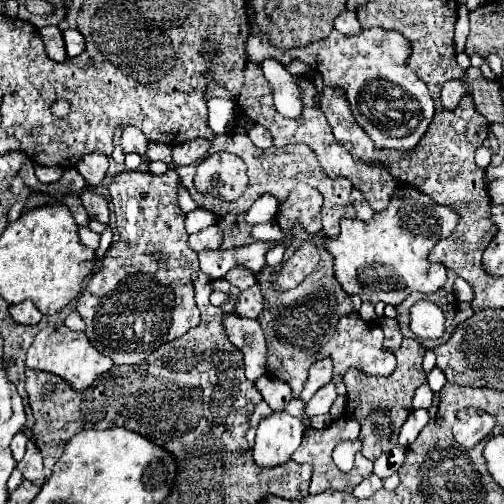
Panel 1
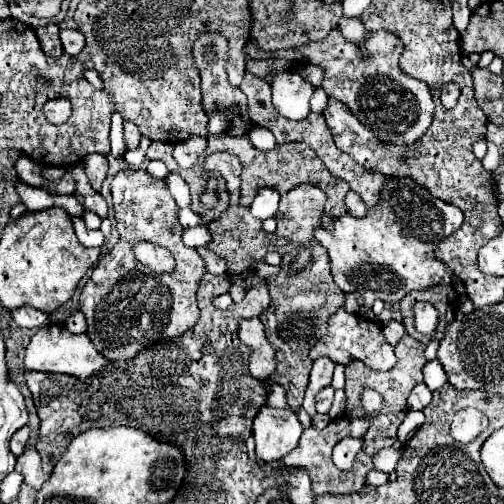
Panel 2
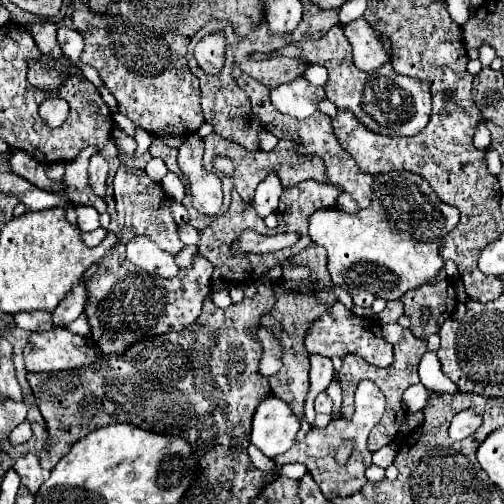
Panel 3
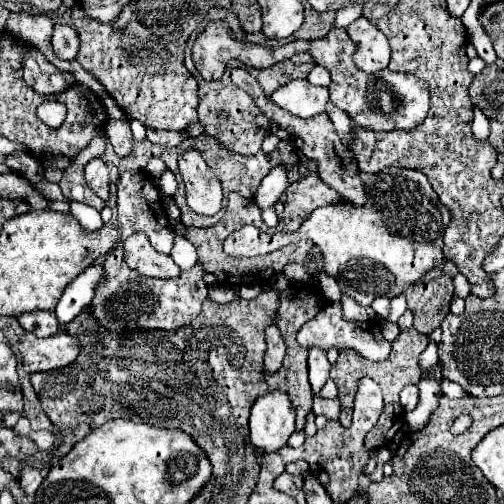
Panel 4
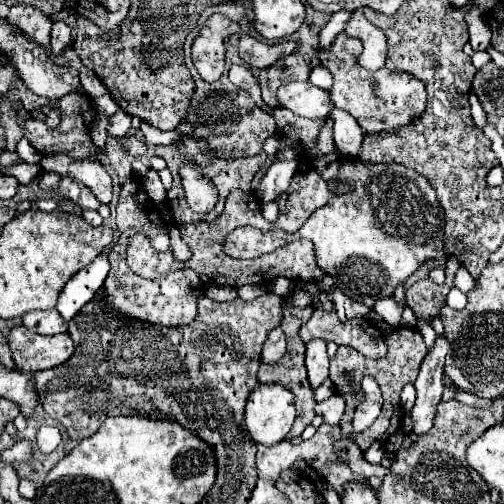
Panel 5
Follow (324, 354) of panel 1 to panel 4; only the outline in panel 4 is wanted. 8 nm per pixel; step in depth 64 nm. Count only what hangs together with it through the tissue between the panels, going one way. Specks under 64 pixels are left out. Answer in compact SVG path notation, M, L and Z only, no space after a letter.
M340 302L328 304L308 324L304 324L302 330L298 332L298 342L304 348L318 346L324 352L328 352L330 348L336 348L336 350L352 348L360 356L364 356L364 358L368 358L372 362L384 362L384 360L388 360L388 354L390 354L390 342L384 340L384 336L380 332L380 326L374 320L366 320L366 322L350 322L350 320L344 320L344 316L342 316L342 304Z

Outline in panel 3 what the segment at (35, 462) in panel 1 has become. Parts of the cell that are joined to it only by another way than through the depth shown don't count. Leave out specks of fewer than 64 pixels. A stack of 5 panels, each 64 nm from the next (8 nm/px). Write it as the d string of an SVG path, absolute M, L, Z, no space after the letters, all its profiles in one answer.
M24 454L20 456L16 462L14 462L14 470L20 474L22 478L22 484L34 494L42 482L44 482L44 472L42 472L42 466L40 466L40 460L38 456L34 454Z

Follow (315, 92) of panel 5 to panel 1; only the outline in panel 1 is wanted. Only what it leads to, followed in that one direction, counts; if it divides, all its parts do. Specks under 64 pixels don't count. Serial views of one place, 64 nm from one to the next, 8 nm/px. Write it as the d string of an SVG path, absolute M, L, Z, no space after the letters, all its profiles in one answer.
M274 58L264 60L260 66L266 80L274 88L276 110L288 118L298 118L302 114L302 96L300 96L298 84L294 82L294 76L288 74L286 68Z

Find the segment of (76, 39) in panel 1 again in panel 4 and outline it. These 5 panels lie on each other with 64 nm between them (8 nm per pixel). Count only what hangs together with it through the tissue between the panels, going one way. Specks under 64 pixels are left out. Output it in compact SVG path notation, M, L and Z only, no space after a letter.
M56 24L54 26L54 36L52 36L52 46L54 52L64 58L64 60L74 60L78 54L78 34L74 28L64 26L64 24Z

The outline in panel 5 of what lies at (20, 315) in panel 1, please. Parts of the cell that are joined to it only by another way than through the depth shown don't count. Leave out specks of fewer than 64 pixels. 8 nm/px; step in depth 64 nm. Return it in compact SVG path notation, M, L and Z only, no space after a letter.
M36 310L36 312L28 312L22 316L22 324L28 326L32 332L36 334L60 334L66 332L66 322L62 320L62 316L58 314L58 310Z

